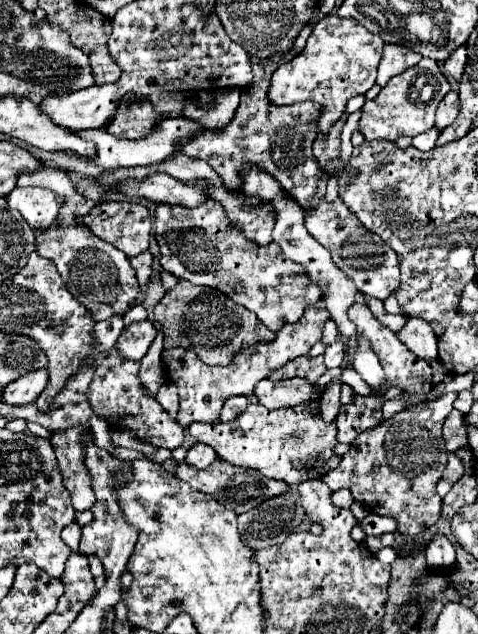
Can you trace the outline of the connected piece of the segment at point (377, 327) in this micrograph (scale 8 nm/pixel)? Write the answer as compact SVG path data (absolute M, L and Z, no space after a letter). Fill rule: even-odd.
M357 293L357 299L355 299L353 307L349 307L349 315L347 315L347 317L357 325L359 335L365 335L365 337L371 341L373 351L377 353L377 357L379 357L379 361L381 361L385 373L389 375L389 385L397 385L399 389L411 391L411 393L427 393L427 391L429 391L429 387L431 387L431 367L429 367L421 357L417 357L415 353L411 353L411 351L399 341L399 337L397 337L391 329L387 329L385 325L381 325L381 323L373 317L373 313L369 311L369 307L367 307L367 303L365 303L365 297L363 297L361 293Z

